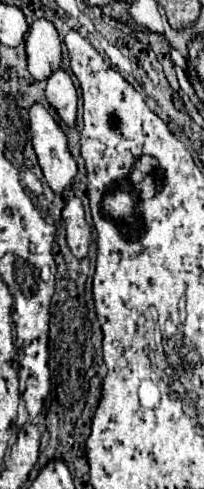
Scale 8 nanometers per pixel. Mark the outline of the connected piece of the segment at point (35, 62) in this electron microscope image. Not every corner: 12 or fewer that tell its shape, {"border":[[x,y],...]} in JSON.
{"border":[[37,20],[25,40],[27,70],[47,80],[61,64],[55,26]]}

